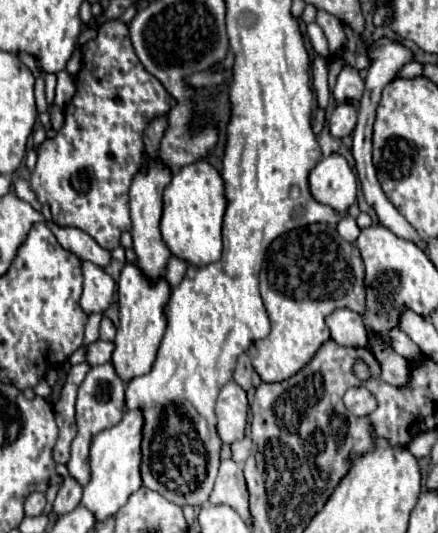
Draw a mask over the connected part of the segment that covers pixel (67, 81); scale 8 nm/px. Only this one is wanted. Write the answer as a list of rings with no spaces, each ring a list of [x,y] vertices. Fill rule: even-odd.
[[[60,70],[60,74],[58,74],[58,86],[56,86],[56,104],[60,108],[64,108],[72,100],[74,92],[76,92],[74,76],[70,76],[68,70]]]

